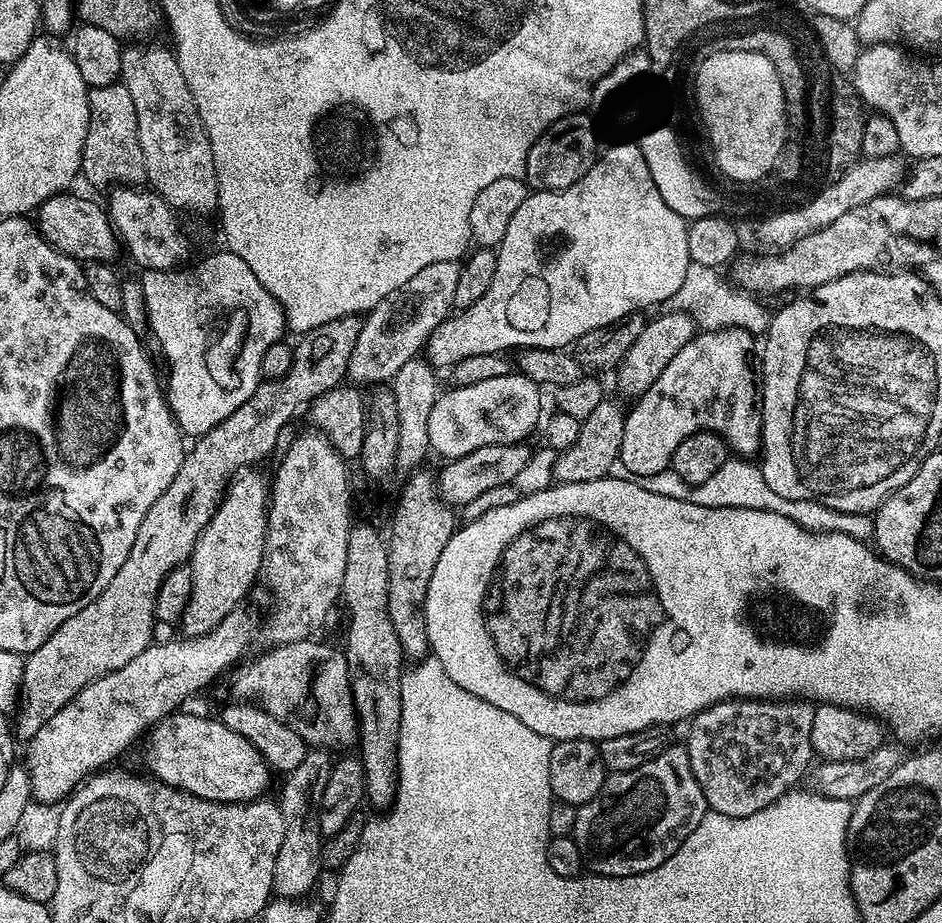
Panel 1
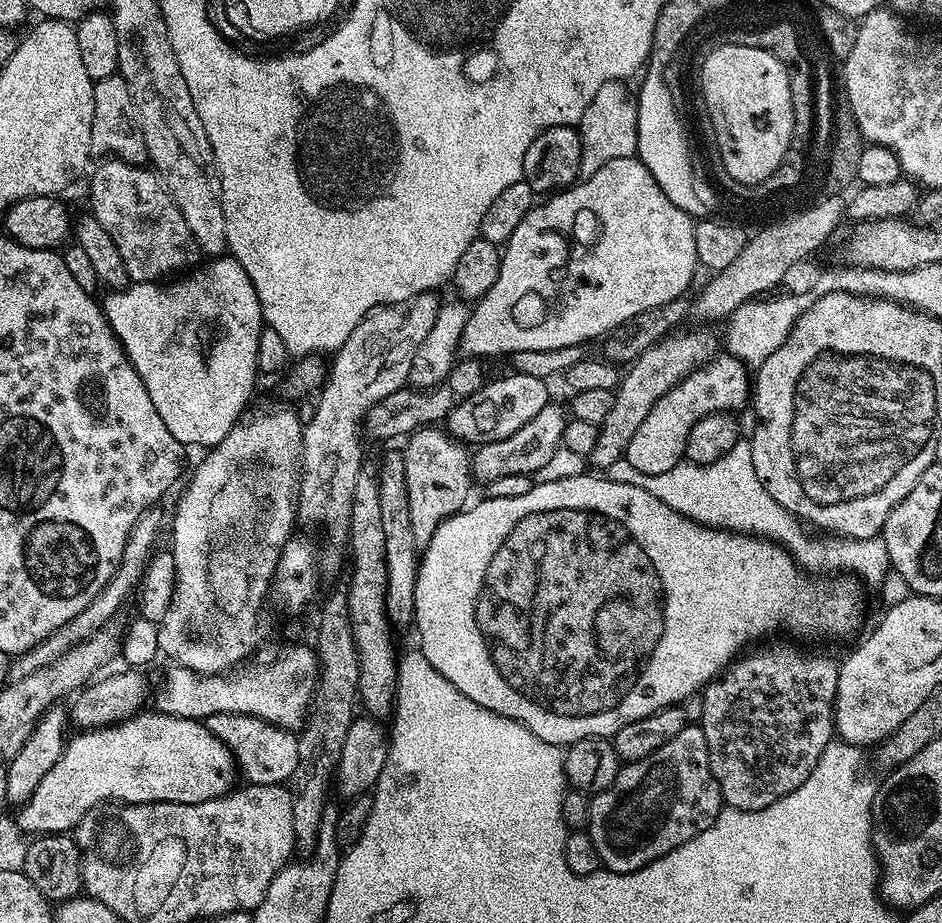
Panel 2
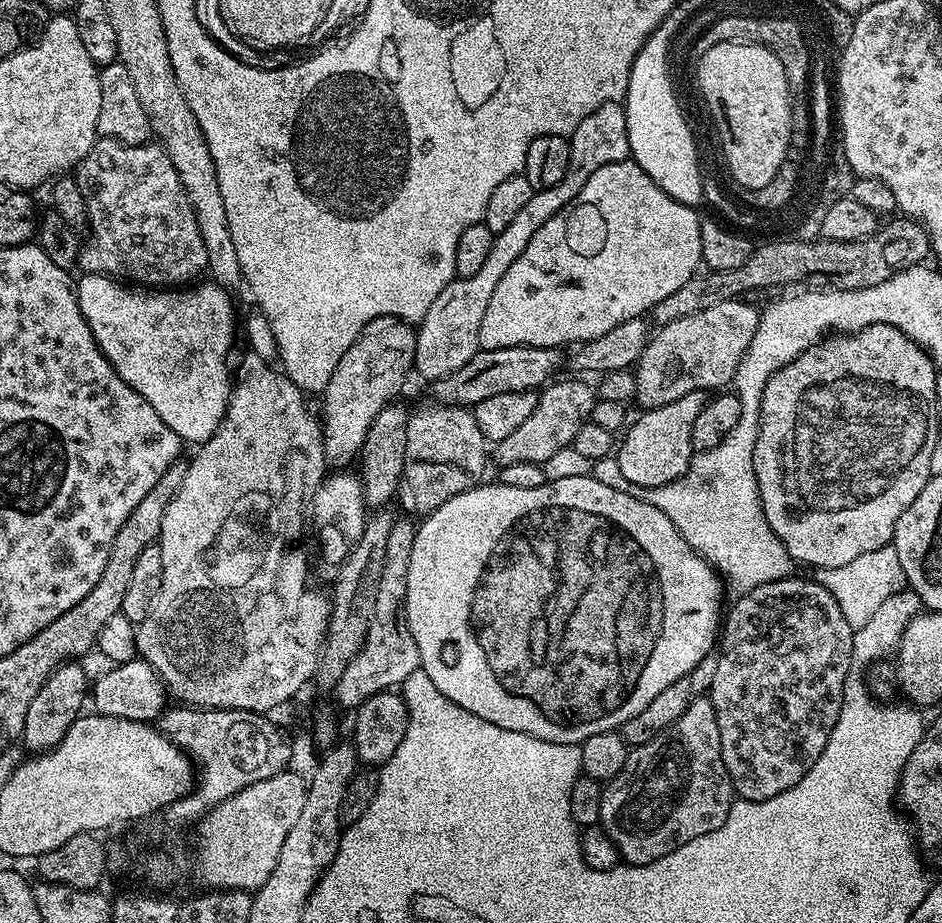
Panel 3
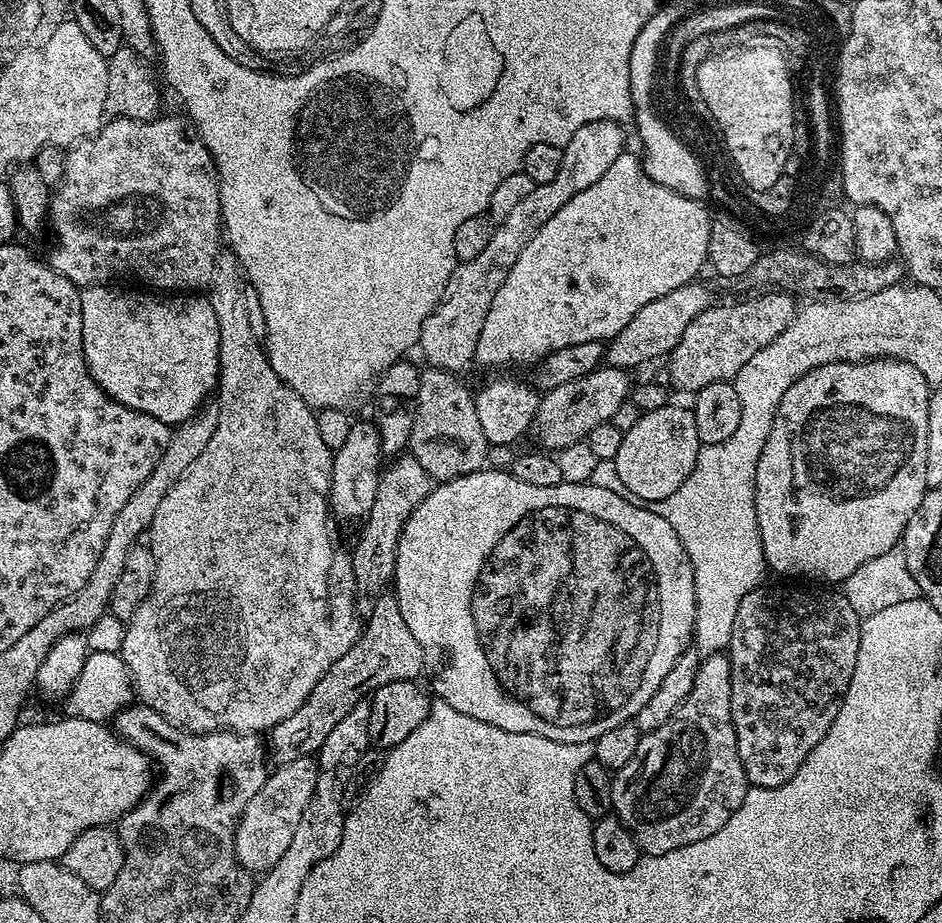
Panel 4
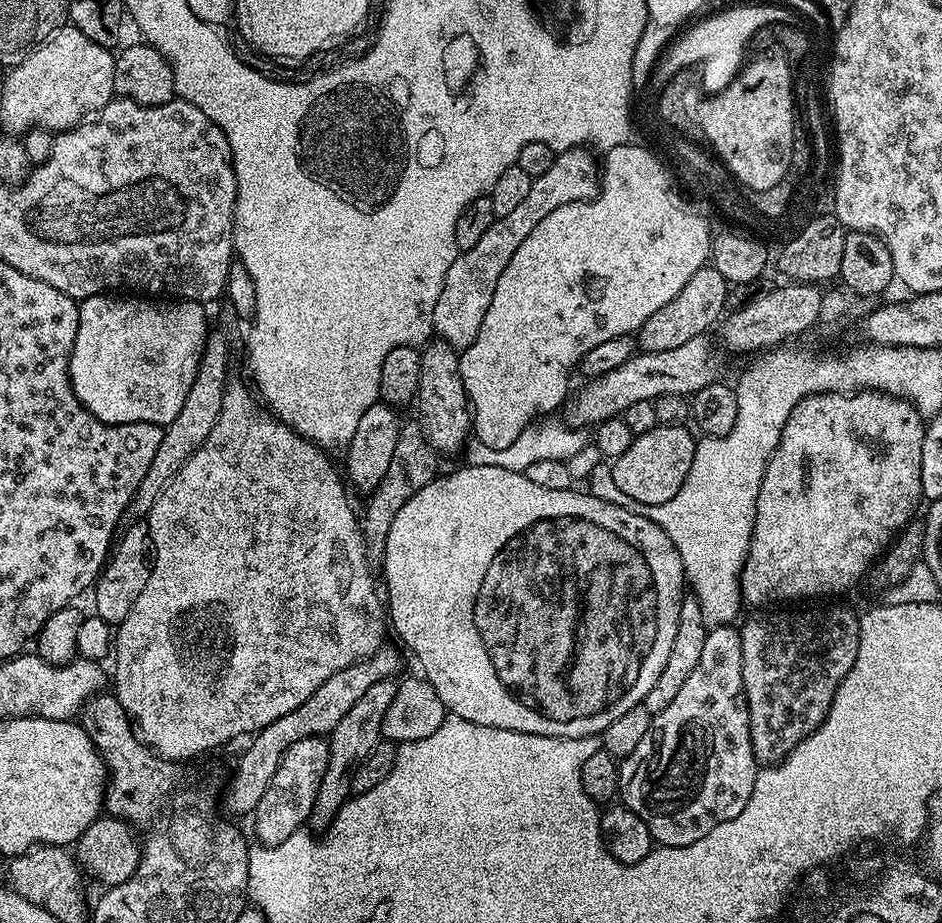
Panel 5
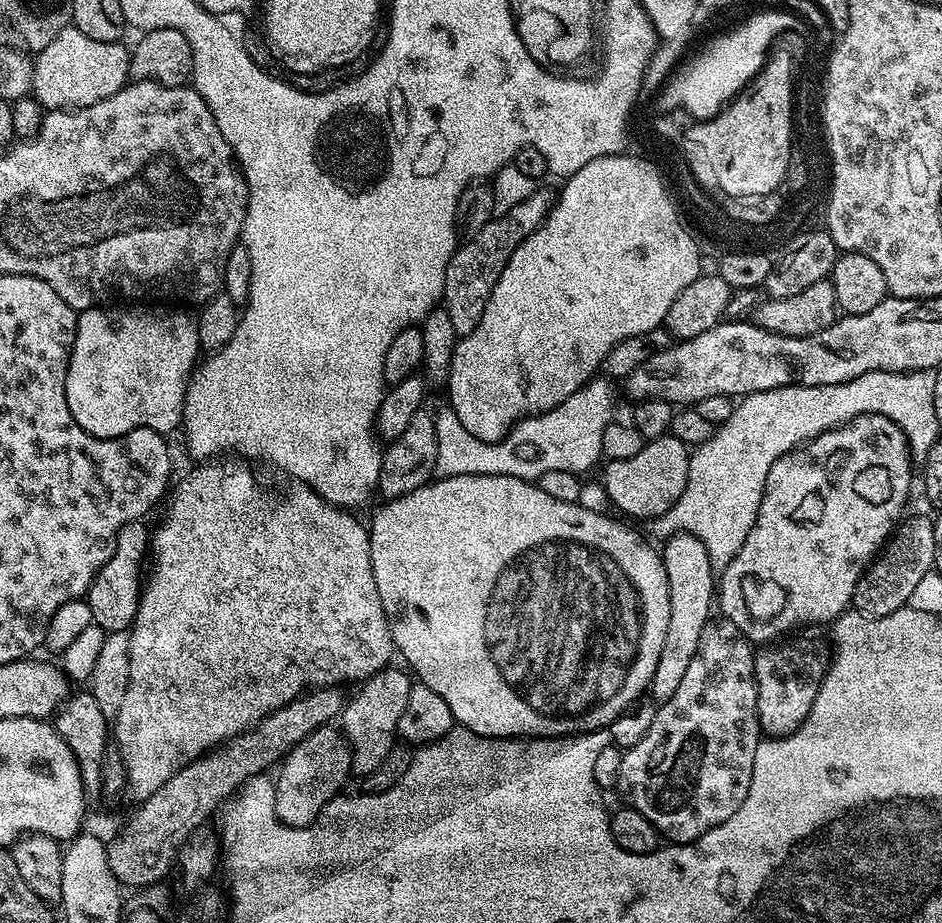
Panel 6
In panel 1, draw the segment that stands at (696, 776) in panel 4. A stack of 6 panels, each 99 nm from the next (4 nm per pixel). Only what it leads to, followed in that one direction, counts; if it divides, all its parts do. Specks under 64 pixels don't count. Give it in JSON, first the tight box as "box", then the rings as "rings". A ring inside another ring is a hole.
{"box":[572,743,709,876],"rings":[[[683,743],[669,744],[662,754],[641,759],[638,770],[613,772],[605,780],[602,790],[590,798],[590,802],[579,805],[576,809],[576,825],[572,831],[578,850],[584,859],[584,868],[597,876],[633,876],[643,872],[654,872],[666,858],[674,856],[680,850],[682,842],[694,830],[698,822],[709,812],[708,803],[690,770],[690,754]]]}

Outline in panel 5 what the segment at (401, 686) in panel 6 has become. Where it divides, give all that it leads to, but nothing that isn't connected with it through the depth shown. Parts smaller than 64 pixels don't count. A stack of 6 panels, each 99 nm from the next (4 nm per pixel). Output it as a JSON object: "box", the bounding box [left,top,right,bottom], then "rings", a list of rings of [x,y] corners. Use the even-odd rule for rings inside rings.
{"box":[310,679,396,830],"rings":[[[395,679],[374,682],[374,686],[370,686],[370,690],[366,690],[366,694],[362,694],[362,698],[358,698],[358,702],[354,702],[354,706],[350,706],[350,710],[344,715],[342,722],[338,722],[338,726],[332,731],[331,736],[327,737],[328,765],[314,798],[310,817],[311,827],[314,826],[317,830],[328,828],[334,822],[334,818],[345,800],[349,799],[354,770],[382,739],[380,735],[382,718],[386,718],[386,709],[390,706],[390,702],[394,702],[396,685]]]}

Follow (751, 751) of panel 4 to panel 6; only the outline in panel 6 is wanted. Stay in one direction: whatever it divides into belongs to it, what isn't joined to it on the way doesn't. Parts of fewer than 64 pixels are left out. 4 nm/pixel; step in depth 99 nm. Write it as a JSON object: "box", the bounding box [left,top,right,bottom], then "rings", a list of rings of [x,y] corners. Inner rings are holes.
{"box":[754,638,830,737],"rings":[[[784,638],[779,642],[768,642],[763,645],[764,648],[755,653],[756,661],[754,662],[754,670],[756,671],[756,685],[758,686],[758,718],[760,719],[761,729],[769,737],[774,736],[789,736],[791,732],[796,731],[798,726],[802,726],[802,722],[808,715],[810,714],[810,710],[814,706],[814,698],[818,694],[818,690],[820,689],[820,684],[824,680],[824,674],[828,671],[828,666],[830,663],[829,653],[824,653],[822,649],[819,648],[818,645],[815,644],[812,640],[788,640],[792,638]]]}

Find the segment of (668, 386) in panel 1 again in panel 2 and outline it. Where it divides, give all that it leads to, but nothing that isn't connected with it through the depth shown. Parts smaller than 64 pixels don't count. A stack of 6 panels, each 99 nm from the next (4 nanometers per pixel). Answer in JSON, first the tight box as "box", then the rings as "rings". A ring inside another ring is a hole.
{"box":[626,354,750,474],"rings":[[[717,354],[707,360],[701,368],[696,368],[684,380],[679,380],[668,393],[642,418],[642,426],[634,430],[634,438],[630,438],[626,463],[634,466],[642,474],[666,474],[670,466],[674,466],[683,457],[686,450],[686,438],[690,438],[690,430],[702,418],[713,416],[716,412],[735,413],[750,400],[749,369],[727,354]]]}

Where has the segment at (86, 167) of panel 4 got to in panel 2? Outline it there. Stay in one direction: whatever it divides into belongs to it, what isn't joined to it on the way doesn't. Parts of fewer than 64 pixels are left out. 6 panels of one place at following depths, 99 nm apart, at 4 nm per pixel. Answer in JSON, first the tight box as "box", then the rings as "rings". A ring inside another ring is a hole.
{"box":[88,158,198,282],"rings":[[[115,158],[97,164],[100,165],[91,169],[92,181],[88,184],[88,196],[92,199],[90,211],[106,226],[106,234],[114,238],[114,246],[118,246],[118,254],[122,254],[122,262],[126,262],[129,281],[156,282],[191,269],[198,257],[194,234],[190,234],[186,218],[182,218],[155,171]]]}

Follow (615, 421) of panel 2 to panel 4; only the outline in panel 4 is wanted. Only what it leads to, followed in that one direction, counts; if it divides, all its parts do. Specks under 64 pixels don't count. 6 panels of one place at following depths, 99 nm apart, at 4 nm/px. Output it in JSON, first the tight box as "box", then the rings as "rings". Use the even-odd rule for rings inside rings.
{"box":[666,290,798,394],"rings":[[[768,290],[753,296],[756,296],[753,300],[740,300],[737,304],[717,303],[686,326],[682,342],[678,342],[666,357],[668,376],[682,391],[695,394],[699,388],[710,386],[715,380],[735,381],[736,372],[742,370],[758,350],[766,350],[766,346],[790,326],[798,304],[789,293]]]}

